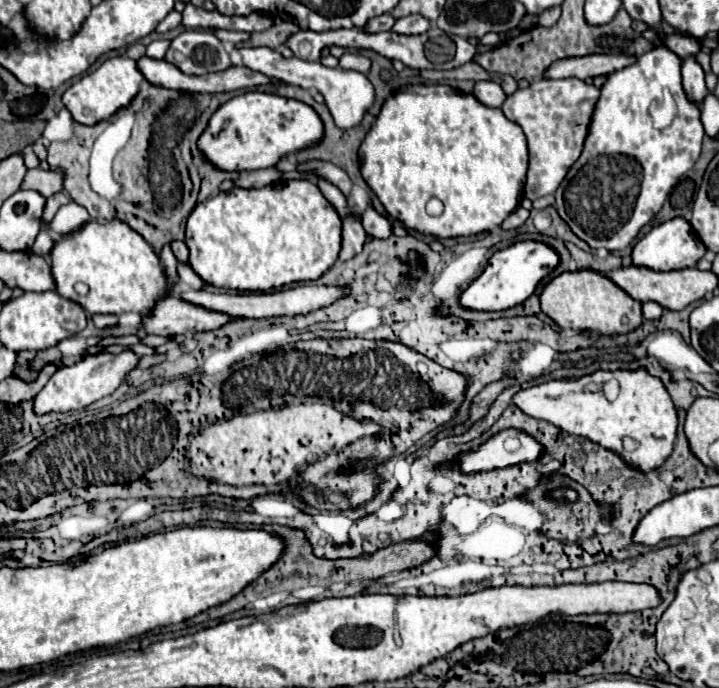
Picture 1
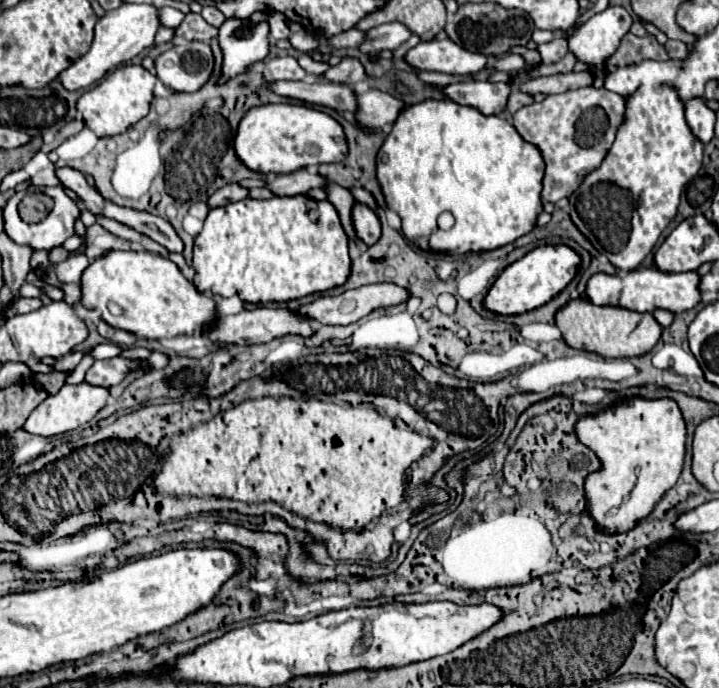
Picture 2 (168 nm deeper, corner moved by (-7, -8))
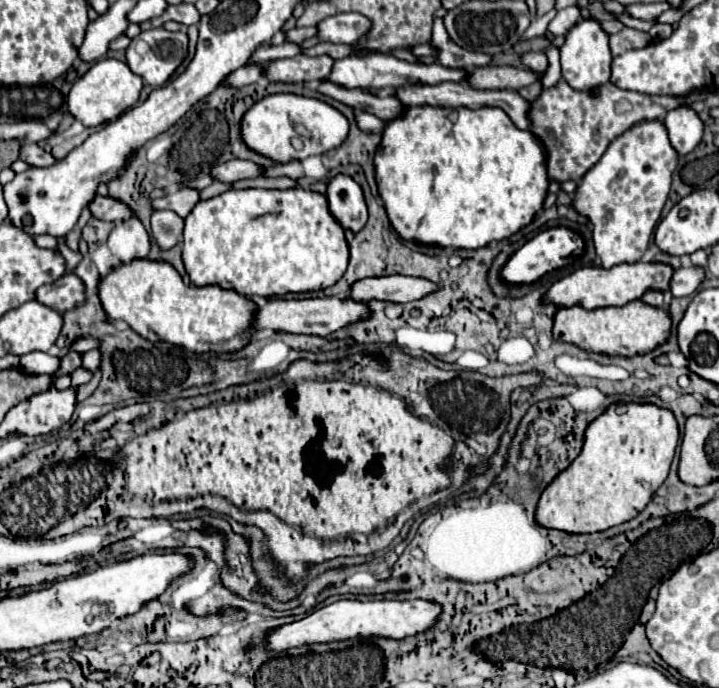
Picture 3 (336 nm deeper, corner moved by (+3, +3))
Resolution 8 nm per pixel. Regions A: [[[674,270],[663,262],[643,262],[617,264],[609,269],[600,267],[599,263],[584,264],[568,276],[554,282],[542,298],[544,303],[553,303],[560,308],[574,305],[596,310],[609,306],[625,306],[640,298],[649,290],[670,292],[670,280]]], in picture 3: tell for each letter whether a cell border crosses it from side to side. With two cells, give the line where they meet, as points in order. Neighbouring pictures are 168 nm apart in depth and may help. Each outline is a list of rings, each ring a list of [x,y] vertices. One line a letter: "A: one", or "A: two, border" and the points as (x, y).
A: one

